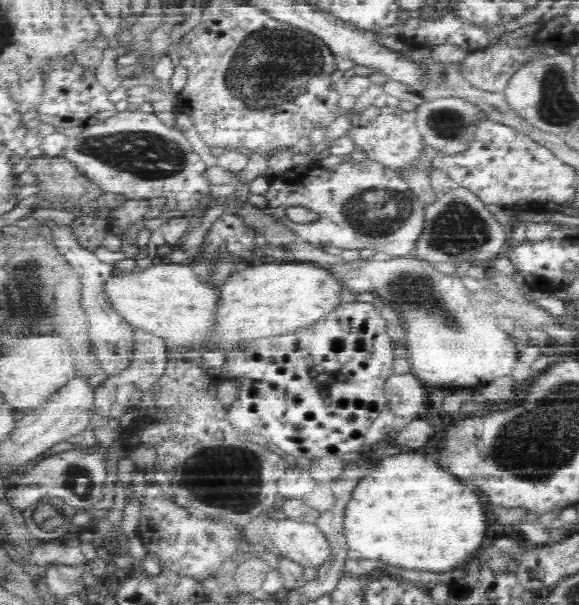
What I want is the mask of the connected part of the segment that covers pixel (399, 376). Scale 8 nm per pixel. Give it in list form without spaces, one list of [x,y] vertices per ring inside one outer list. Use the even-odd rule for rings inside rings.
[[[399,369],[388,376],[383,388],[387,407],[396,417],[414,420],[430,414],[430,395],[412,374]]]

